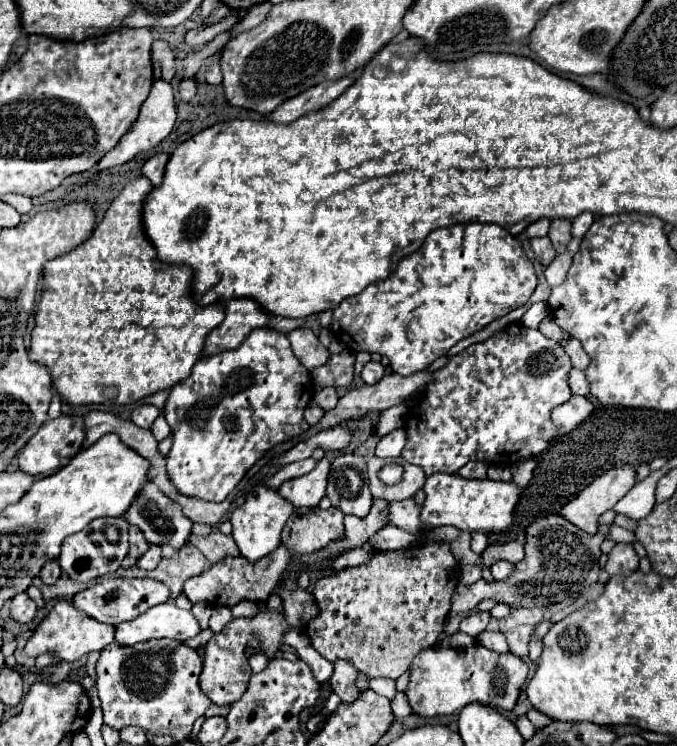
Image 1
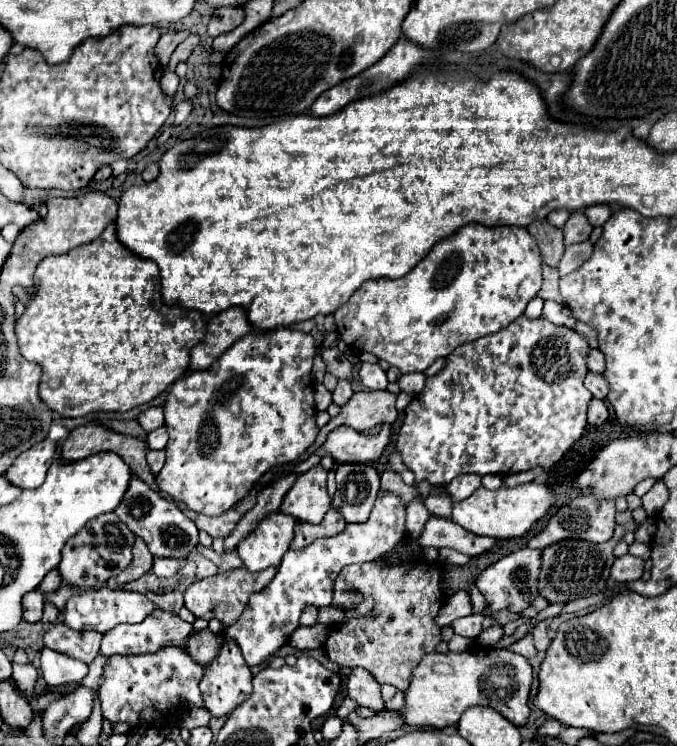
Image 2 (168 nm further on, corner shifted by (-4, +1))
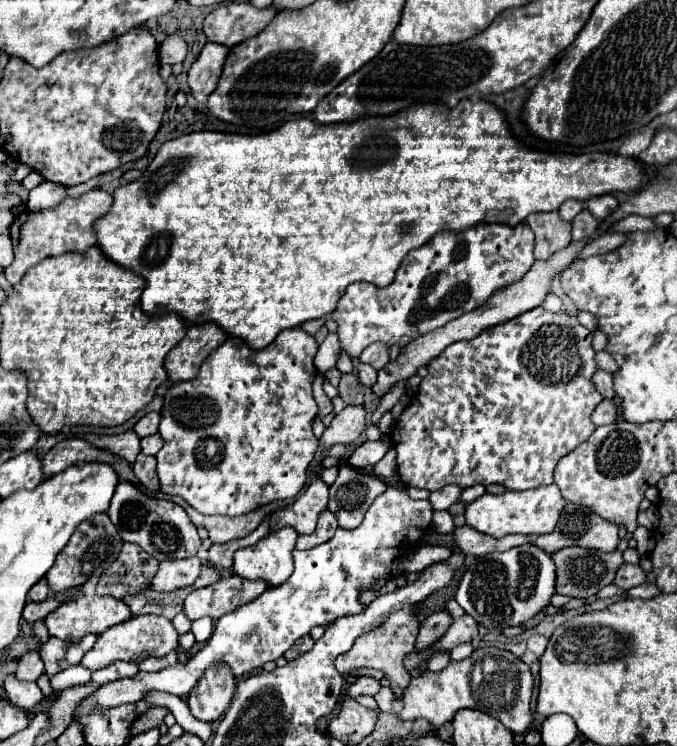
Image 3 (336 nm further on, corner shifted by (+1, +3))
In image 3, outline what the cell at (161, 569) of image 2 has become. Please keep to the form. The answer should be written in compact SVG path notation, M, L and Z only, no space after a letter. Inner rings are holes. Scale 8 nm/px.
M198 556L184 558L184 560L160 562L158 574L154 576L152 586L158 592L170 592L170 590L178 590L182 586L190 586L200 574L200 564L202 562Z

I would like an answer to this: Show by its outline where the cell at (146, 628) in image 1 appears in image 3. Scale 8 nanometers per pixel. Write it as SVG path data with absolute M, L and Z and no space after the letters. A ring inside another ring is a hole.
M142 614L140 618L130 618L118 626L112 626L110 630L102 632L98 636L94 648L84 654L82 664L90 670L98 670L116 660L140 664L144 658L150 658L150 656L166 656L176 646L178 646L178 632L170 620L166 620L158 614Z

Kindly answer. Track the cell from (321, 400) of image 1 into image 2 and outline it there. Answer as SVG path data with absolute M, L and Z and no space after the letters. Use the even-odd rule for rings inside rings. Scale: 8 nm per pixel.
M339 380L337 388L335 388L335 392L333 392L333 402L335 402L337 406L343 406L343 404L347 404L347 402L349 402L349 398L351 398L351 396L353 396L351 384L349 384L347 380Z

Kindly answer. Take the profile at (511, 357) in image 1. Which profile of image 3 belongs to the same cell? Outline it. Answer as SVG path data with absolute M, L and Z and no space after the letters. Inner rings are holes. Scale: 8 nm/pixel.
M534 308L528 310L524 314L520 314L518 318L512 318L508 322L502 322L498 326L486 328L482 330L482 334L478 334L472 340L460 340L450 344L438 358L434 358L428 364L428 376L422 378L420 388L416 392L416 396L412 398L410 406L402 412L402 416L398 418L398 422L394 424L394 430L390 434L392 446L398 454L398 474L400 480L406 486L416 486L416 488L424 488L424 490L438 490L446 484L458 484L460 488L466 486L474 486L474 484L504 484L510 490L528 490L528 488L536 488L540 484L552 484L552 474L554 468L558 464L558 460L562 456L566 456L568 452L572 452L582 440L588 440L590 434L596 430L596 426L590 420L592 410L602 402L602 396L594 390L590 378L596 372L596 364L594 364L594 348L592 348L592 332L588 328L584 328L582 324L576 322L576 318L572 318L570 314L552 314L546 312L544 308Z

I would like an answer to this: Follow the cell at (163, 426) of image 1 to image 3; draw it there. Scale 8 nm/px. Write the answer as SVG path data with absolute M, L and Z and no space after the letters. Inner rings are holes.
M160 434L142 438L142 452L144 452L144 454L152 454L152 456L156 456L160 448L162 448L162 436L160 436Z

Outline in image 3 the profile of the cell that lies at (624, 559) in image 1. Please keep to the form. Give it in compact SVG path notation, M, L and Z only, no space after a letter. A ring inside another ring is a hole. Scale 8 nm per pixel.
M624 562L620 568L618 568L618 574L614 578L614 584L622 590L628 590L632 586L638 586L646 580L646 572L638 566L638 564L628 564Z

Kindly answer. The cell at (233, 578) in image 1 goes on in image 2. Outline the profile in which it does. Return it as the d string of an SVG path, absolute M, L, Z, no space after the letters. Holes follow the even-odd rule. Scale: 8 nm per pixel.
M237 568L237 570L229 570L229 572L219 572L217 576L213 576L211 580L199 580L199 584L191 584L191 588L187 588L185 592L185 608L189 612L195 614L195 618L217 618L223 626L233 624L251 594L261 592L263 586L267 586L271 582L271 578L275 576L275 568L267 568L263 572L247 572L247 568Z

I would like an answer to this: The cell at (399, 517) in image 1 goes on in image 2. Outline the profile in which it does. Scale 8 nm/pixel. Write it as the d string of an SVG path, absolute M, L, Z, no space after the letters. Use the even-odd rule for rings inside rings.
M431 516L429 522L423 528L423 534L419 536L421 546L433 546L433 548L453 548L467 556L479 556L495 546L495 540L489 536L475 536L473 532L467 532L465 528L459 528L459 524Z

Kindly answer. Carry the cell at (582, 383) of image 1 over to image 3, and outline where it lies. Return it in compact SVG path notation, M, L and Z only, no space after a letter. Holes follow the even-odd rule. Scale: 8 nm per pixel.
M596 370L594 372L594 388L598 390L598 394L602 394L602 398L614 398L614 388L612 388L612 374L610 372L602 372Z

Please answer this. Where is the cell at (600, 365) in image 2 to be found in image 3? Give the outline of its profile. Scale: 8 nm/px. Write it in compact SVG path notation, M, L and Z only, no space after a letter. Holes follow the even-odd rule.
M602 350L602 352L596 352L596 366L598 366L600 370L604 370L604 372L616 372L616 370L618 370L614 358L612 358L610 354L606 354L604 350Z

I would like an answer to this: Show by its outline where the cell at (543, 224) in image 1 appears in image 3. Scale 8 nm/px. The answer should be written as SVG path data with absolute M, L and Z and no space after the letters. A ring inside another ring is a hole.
M566 200L562 206L560 206L560 218L562 220L566 220L566 222L570 222L578 212L582 210L582 202L576 202L576 200Z

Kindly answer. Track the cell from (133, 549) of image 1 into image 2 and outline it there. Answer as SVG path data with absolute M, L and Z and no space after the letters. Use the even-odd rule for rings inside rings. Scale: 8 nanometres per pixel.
M135 540L133 544L133 562L115 578L117 586L123 586L127 582L133 582L137 578L141 578L143 574L147 574L153 566L153 556L149 552L149 548L143 544L143 540Z

